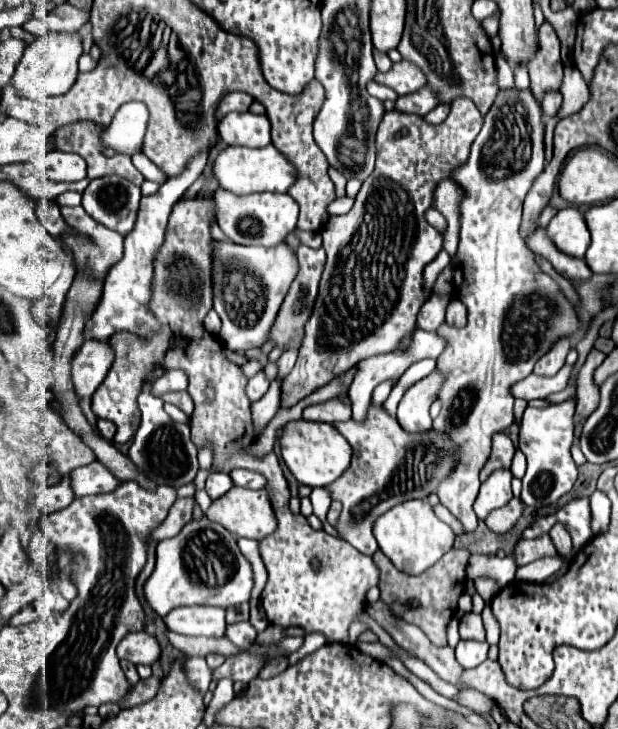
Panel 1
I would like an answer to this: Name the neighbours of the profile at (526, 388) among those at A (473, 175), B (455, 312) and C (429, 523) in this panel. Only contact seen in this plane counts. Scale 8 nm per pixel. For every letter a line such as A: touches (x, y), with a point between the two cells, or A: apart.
A: touches (515, 383)
B: apart
C: apart

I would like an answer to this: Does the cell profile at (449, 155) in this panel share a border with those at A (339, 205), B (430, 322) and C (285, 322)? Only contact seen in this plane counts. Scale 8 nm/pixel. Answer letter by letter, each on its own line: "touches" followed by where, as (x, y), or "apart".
A: touches (347, 211)
B: touches (420, 308)
C: touches (316, 296)

